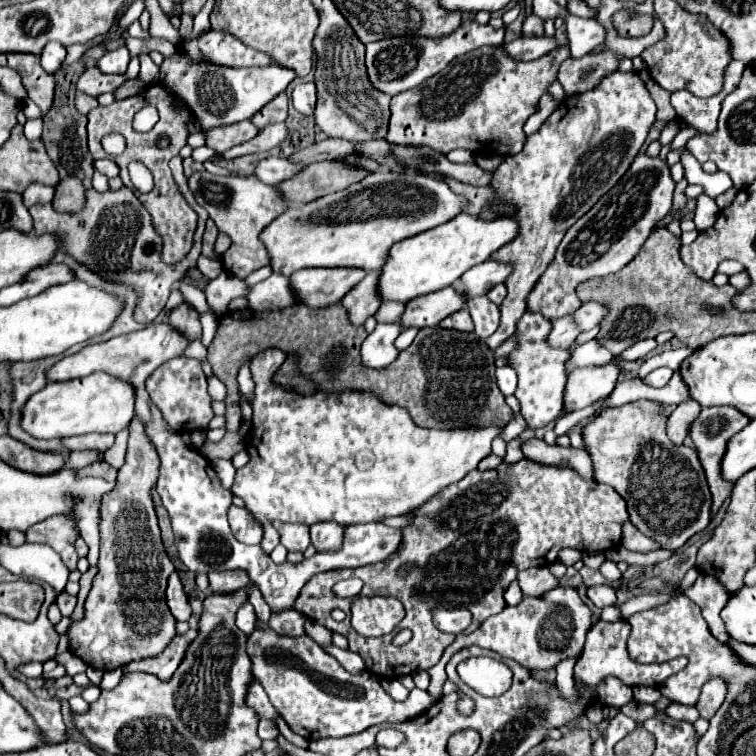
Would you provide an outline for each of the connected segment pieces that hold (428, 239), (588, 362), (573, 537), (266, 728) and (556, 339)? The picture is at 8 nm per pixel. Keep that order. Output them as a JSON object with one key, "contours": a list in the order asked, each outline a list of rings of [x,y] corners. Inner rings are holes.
{"contours":[[[[458,214],[454,220],[444,222],[432,230],[406,238],[392,246],[390,256],[380,274],[380,296],[384,300],[408,302],[454,284],[466,270],[486,262],[500,246],[516,238],[520,226],[514,218],[500,216],[496,220],[480,220],[470,214]]],[[[594,338],[594,340],[578,346],[576,350],[572,350],[570,372],[578,366],[604,366],[612,360],[614,360],[614,356],[610,352],[606,352],[604,346],[600,346],[600,342],[596,342],[596,338]]],[[[528,458],[516,464],[502,462],[494,470],[472,470],[466,478],[446,486],[436,498],[416,508],[412,516],[412,524],[404,526],[406,532],[402,534],[398,550],[388,560],[362,568],[316,574],[302,588],[292,606],[306,618],[346,636],[350,650],[364,658],[366,670],[386,678],[428,670],[442,658],[446,646],[454,642],[454,634],[444,634],[434,626],[434,608],[468,608],[472,612],[472,624],[464,634],[470,634],[486,618],[498,614],[506,606],[504,592],[520,570],[556,562],[562,548],[606,552],[620,544],[622,524],[628,522],[626,502],[612,486],[588,482],[568,466],[540,466]],[[406,564],[414,564],[416,570],[400,576],[398,568]],[[348,576],[358,576],[364,582],[360,596],[406,598],[406,618],[400,622],[398,632],[406,626],[412,632],[410,642],[394,646],[394,632],[380,638],[366,638],[350,626],[352,600],[336,598],[332,592],[332,586]],[[334,608],[344,610],[348,618],[344,622],[334,622],[330,618]]],[[[262,719],[258,723],[257,734],[262,740],[266,740],[275,739],[280,732],[272,721]]],[[[574,316],[558,318],[558,320],[554,320],[554,328],[552,328],[550,336],[548,336],[548,342],[552,346],[556,346],[556,348],[570,348],[580,332],[582,330],[576,326]]]]}

